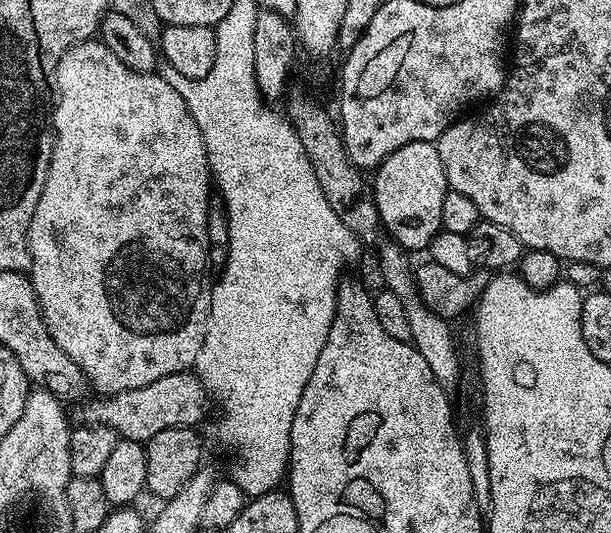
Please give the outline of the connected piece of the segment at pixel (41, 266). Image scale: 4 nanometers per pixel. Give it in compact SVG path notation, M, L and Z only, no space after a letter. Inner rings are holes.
M96 38L83 40L82 43L75 44L73 48L66 50L66 54L62 54L62 58L56 63L56 69L54 71L54 96L57 96L57 100L56 104L54 100L54 111L50 116L51 129L55 132L53 154L50 158L50 166L48 167L48 177L42 186L42 194L38 198L38 206L34 210L34 218L28 227L28 249L30 250L30 258L32 259L30 279L32 289L36 295L36 301L40 304L40 313L46 322L46 330L50 334L50 338L54 338L54 342L58 342L58 346L62 346L64 353L78 364L84 377L90 381L91 387L95 391L97 388L97 393L100 394L111 394L121 392L122 390L138 390L138 386L150 386L150 382L158 382L158 378L166 378L166 374L187 372L195 365L196 359L198 358L198 350L202 350L202 342L206 338L210 302L212 301L212 284L210 283L210 279L208 280L208 268L210 269L210 261L208 259L208 210L210 207L210 201L208 201L208 184L210 188L210 169L208 167L206 146L202 138L202 130L198 130L198 122L194 122L194 118L190 114L190 110L186 106L182 94L178 94L178 90L174 90L174 86L170 86L170 82L166 82L156 72L139 72L138 70L134 70L122 58L110 54L110 50L105 44Z

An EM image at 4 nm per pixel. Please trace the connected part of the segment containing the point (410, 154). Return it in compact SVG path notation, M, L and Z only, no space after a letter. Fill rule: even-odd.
M415 140L390 154L375 169L376 181L371 181L370 192L376 198L380 222L385 233L388 232L393 241L409 253L415 254L419 248L427 249L432 239L442 230L442 202L448 193L448 179L442 170L442 158L438 158L438 150L431 140Z

